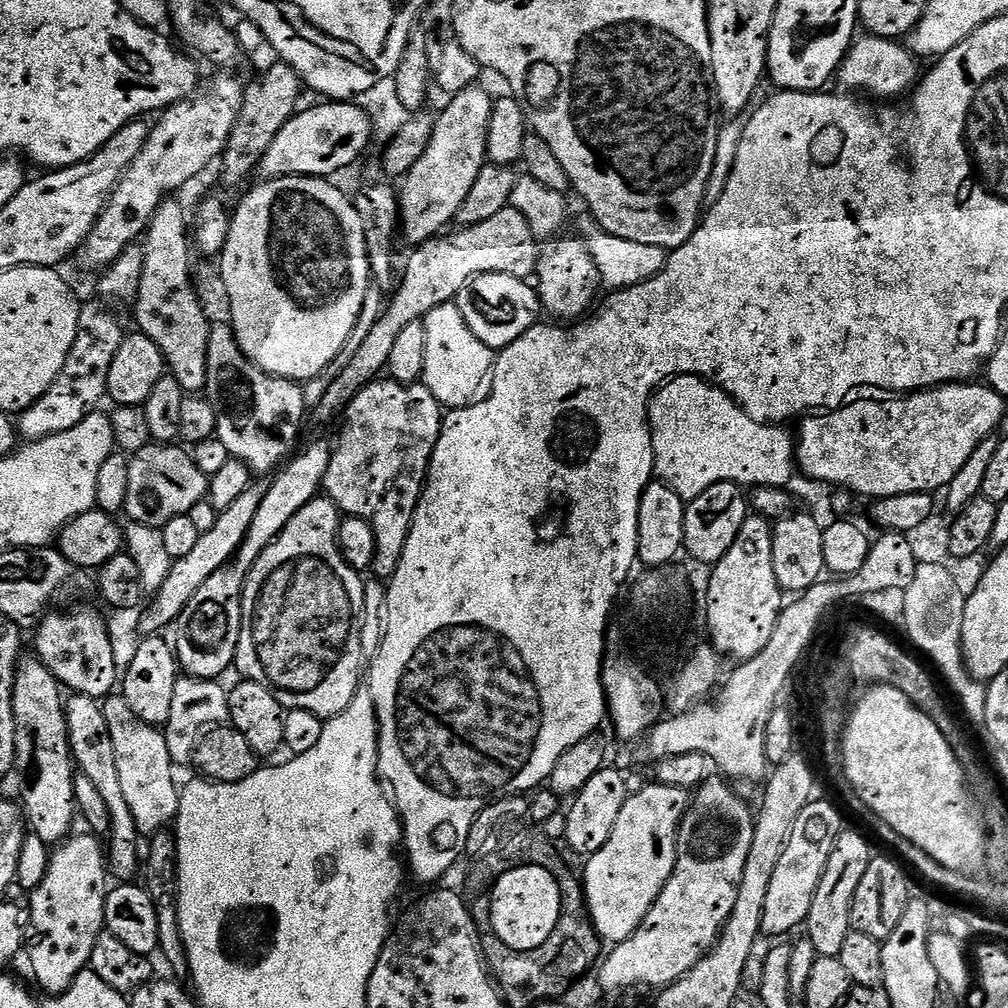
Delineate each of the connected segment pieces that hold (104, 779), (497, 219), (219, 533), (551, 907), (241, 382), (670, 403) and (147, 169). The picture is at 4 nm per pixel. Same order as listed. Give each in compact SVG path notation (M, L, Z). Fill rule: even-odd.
M72 694L67 697L64 717L68 723L68 741L72 747L75 767L84 772L86 778L90 778L90 782L94 782L98 794L102 794L102 799L106 802L106 810L110 810L112 831L106 837L108 871L117 881L132 882L137 879L136 871L138 874L142 868L142 860L136 849L138 831L134 815L131 814L130 806L126 804L125 795L122 794L121 779L117 769L117 755L114 754L103 708L103 703L99 700Z
M509 206L494 214L494 218L486 218L486 222L460 226L457 229L457 232L449 231L447 234L433 236L413 251L416 253L409 258L408 266L405 270L403 268L399 277L398 287L391 293L393 296L388 304L388 312L382 313L373 322L372 329L361 338L360 345L351 349L352 357L343 361L344 369L329 382L324 397L317 402L318 419L332 420L335 416L337 419L349 402L387 369L390 349L398 339L398 334L402 334L402 329L410 326L410 322L423 320L430 314L430 310L455 301L462 286L469 284L473 276L493 272L510 274L519 280L535 277L536 268L540 264L542 244L537 240L530 222L518 209Z
M256 482L242 494L238 494L238 498L234 498L234 502L230 502L230 506L226 506L226 510L219 512L214 526L206 533L200 534L194 551L186 554L186 558L172 561L166 580L151 597L152 605L150 605L150 600L147 607L143 609L145 612L144 617L140 620L141 633L160 634L165 631L163 628L170 627L169 629L171 629L179 621L182 610L186 610L190 598L194 598L194 594L198 594L198 590L202 590L202 586L206 586L206 578L210 578L210 574L214 574L228 565L242 546L242 542L246 538L246 530L250 530L250 522L254 522L254 513L258 511L258 506L262 506L262 498L266 498L267 489L267 483Z
M543 863L521 864L513 866L510 871L502 873L490 889L492 896L492 932L499 943L512 949L513 952L529 952L546 942L554 934L560 917L560 887L556 881L555 871L550 867L543 868Z
M213 323L206 348L206 395L216 406L215 439L226 446L229 457L242 460L253 473L277 471L283 456L289 457L300 436L300 423L304 420L304 392L299 383L281 376L272 376L263 372L240 348L231 323Z
M674 376L667 384L661 384L648 406L648 425L652 428L655 475L686 502L723 480L741 486L788 488L792 471L795 473L798 468L794 436L787 432L787 427L763 424L750 418L750 414L743 412L721 388L698 376Z
M218 74L208 89L201 94L180 100L171 108L163 109L160 121L152 124L146 146L131 168L112 191L108 205L102 210L96 225L84 240L82 257L95 270L103 270L126 250L126 246L137 243L148 231L152 215L163 200L173 195L175 188L188 184L212 159L223 157L234 122L244 106L245 85L235 80L235 75Z

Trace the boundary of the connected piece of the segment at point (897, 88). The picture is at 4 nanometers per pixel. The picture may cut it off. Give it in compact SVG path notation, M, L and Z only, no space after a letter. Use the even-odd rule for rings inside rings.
M871 34L862 36L849 48L847 56L840 64L838 80L848 87L845 89L856 94L869 92L872 96L881 96L884 99L881 101L884 102L891 101L888 100L891 96L900 96L903 92L905 94L911 93L922 75L921 61L916 53L900 40L888 40L884 36Z

